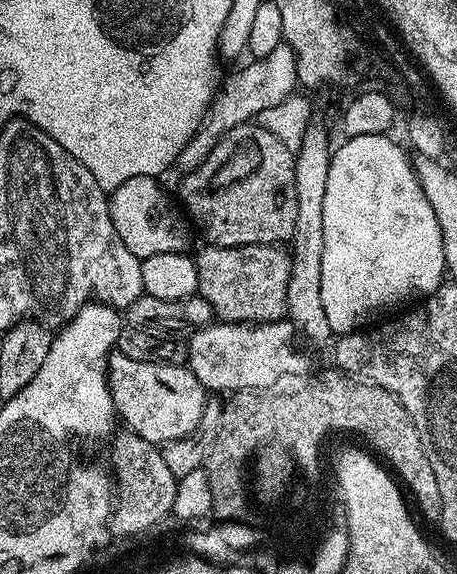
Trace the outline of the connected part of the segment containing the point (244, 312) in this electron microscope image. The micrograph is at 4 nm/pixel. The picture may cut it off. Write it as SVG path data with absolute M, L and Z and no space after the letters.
M254 243L244 247L204 246L200 255L194 256L197 269L197 292L205 301L209 301L212 316L216 320L232 325L254 325L273 323L282 320L287 314L287 290L291 272L291 256L282 246L269 243Z

